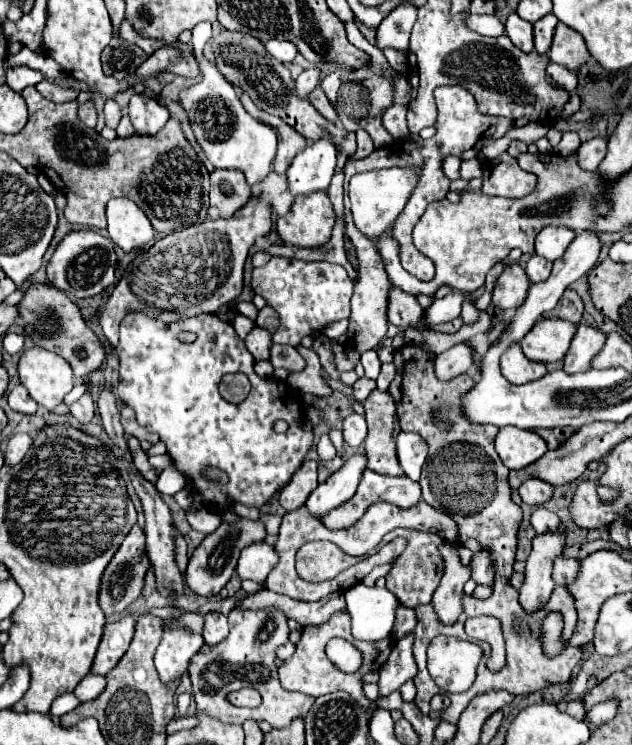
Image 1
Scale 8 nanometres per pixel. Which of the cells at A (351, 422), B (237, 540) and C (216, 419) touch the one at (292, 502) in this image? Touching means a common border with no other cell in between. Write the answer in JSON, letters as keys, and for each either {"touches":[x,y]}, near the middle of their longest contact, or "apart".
{"A":"apart","B":"apart","C":{"touches":[293,476]}}

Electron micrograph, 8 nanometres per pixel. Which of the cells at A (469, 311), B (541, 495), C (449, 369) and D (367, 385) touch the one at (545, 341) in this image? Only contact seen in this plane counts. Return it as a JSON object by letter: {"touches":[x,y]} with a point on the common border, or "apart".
{"A":"apart","B":"apart","C":"apart","D":"apart"}

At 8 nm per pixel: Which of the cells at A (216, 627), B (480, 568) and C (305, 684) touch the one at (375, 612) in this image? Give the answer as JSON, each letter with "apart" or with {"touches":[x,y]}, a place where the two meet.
{"A":"apart","B":"apart","C":{"touches":[351,620]}}

